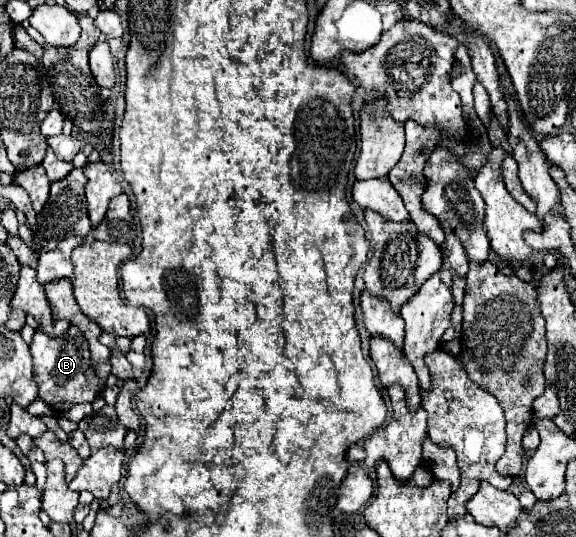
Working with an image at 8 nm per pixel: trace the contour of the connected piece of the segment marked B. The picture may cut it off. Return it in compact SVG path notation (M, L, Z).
M70 326L66 334L58 338L52 338L42 328L38 328L32 338L30 352L34 358L34 380L40 390L38 396L54 412L66 412L74 404L92 402L100 394L102 382L98 380L96 370L90 364L90 352L88 352L86 338L82 336L82 332L76 326Z

